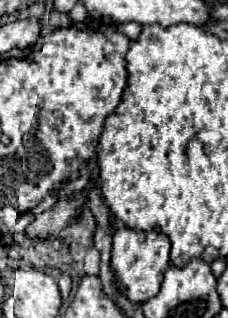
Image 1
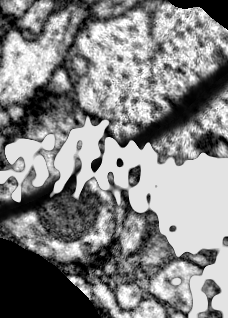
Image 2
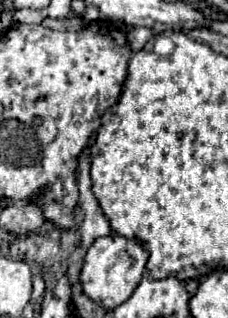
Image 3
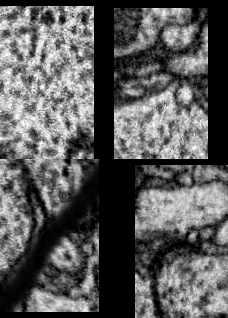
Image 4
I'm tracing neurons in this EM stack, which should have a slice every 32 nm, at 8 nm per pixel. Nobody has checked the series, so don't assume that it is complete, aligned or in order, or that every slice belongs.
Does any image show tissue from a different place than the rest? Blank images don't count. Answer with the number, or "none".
none

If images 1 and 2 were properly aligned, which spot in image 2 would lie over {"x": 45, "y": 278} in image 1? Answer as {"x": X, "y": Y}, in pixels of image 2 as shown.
{"x": 176, "y": 264}

